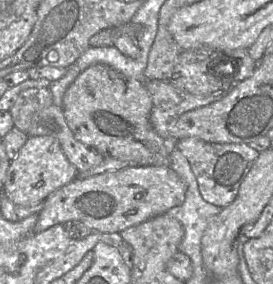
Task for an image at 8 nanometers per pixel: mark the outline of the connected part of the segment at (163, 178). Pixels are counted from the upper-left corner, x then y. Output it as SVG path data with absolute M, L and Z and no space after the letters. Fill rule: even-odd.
M169 165L128 166L89 178L77 178L45 199L34 232L69 221L81 221L92 231L120 233L180 206L185 200L185 191L185 182Z

